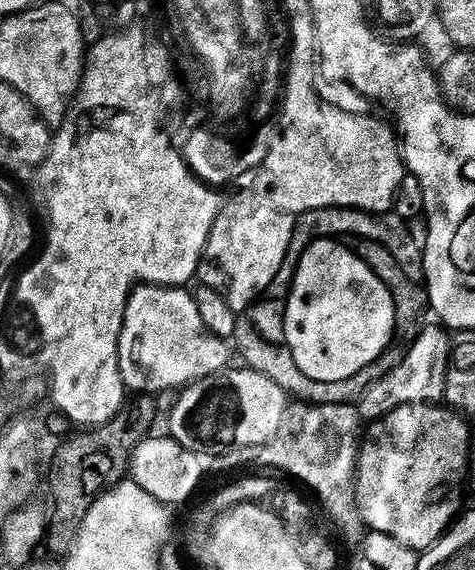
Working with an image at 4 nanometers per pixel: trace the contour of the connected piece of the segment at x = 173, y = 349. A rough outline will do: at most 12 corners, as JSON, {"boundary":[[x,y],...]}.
{"boundary":[[139,286],[118,341],[131,395],[231,365],[189,289]]}

